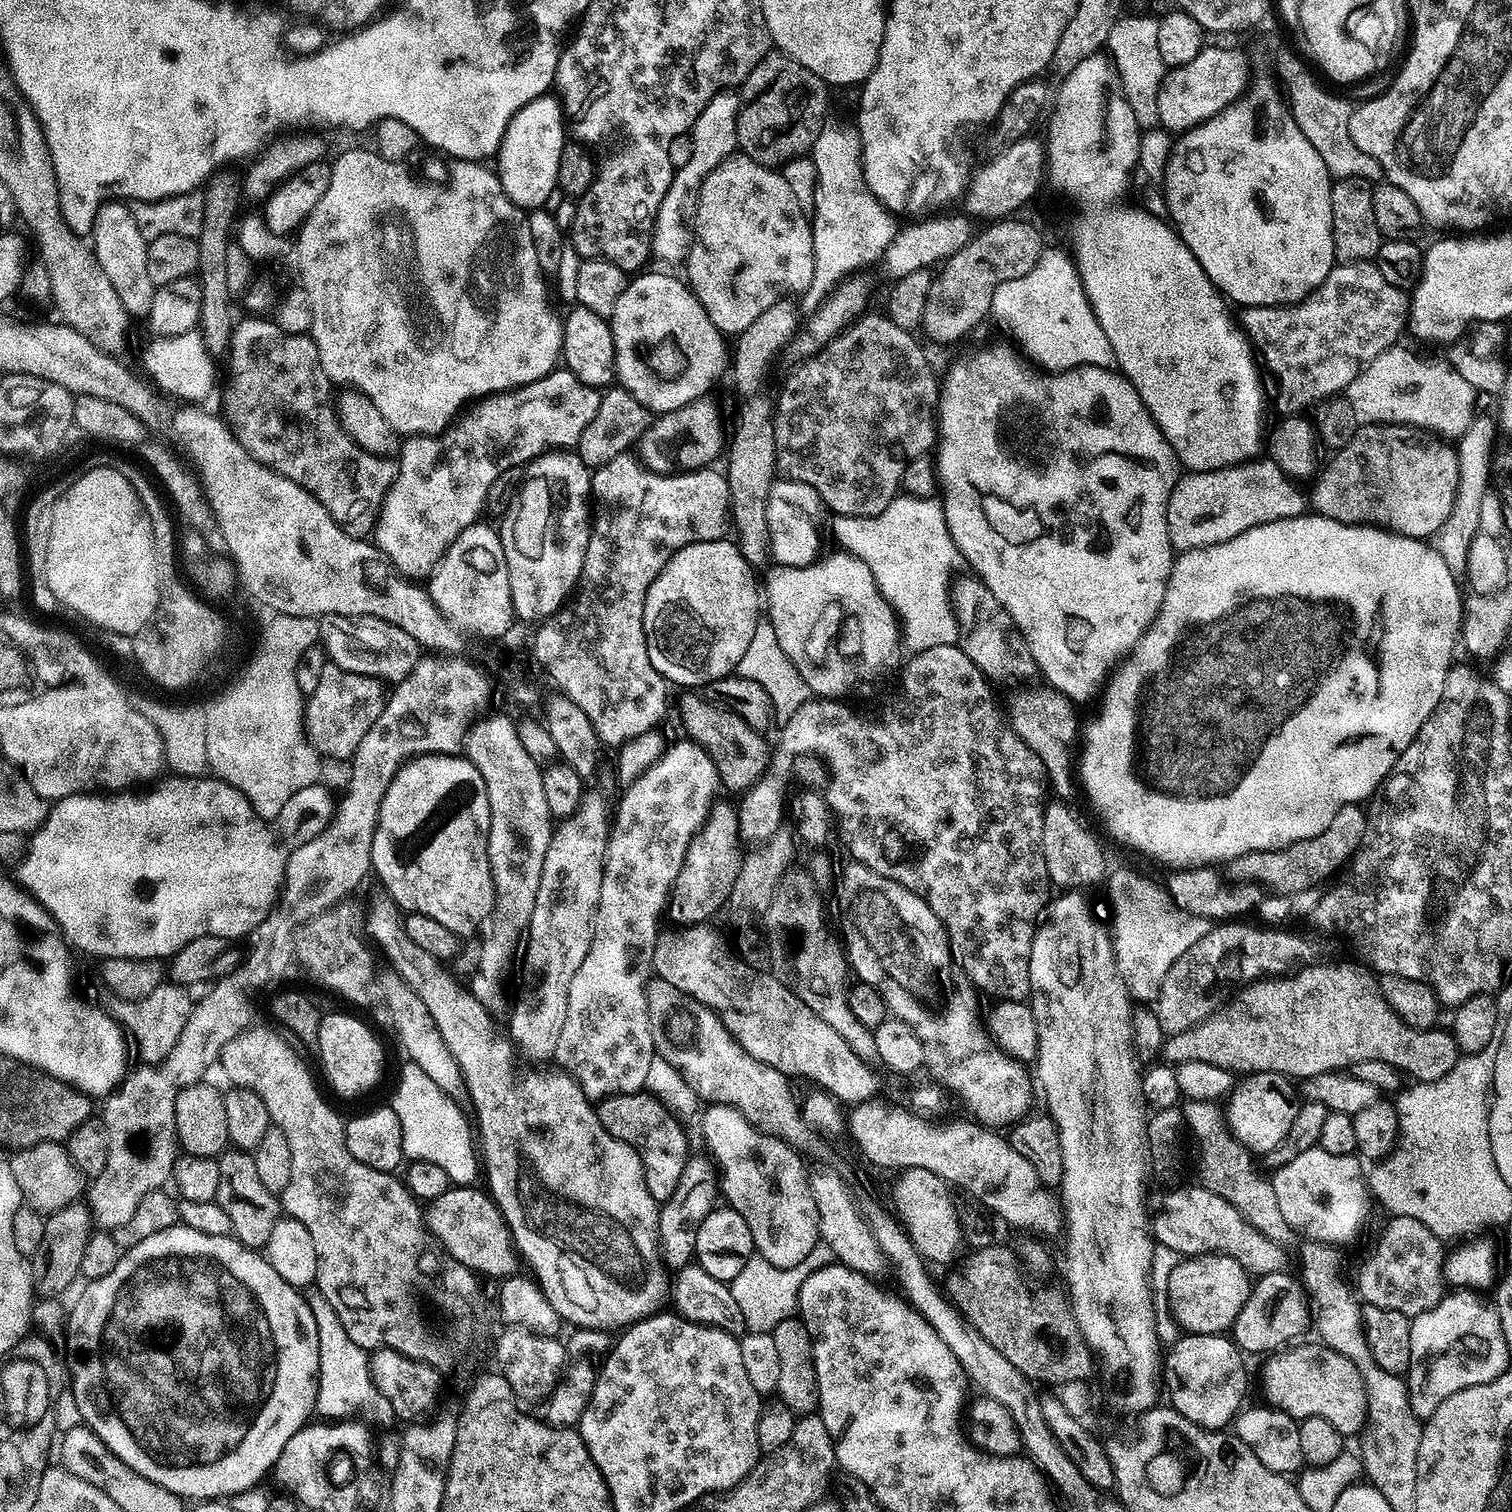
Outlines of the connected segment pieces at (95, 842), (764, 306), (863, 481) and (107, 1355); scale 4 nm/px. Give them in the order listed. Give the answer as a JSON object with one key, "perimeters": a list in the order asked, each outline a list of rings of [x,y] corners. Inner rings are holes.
{"perimeters":[[[[172,774],[169,777],[169,780],[161,779],[159,782],[153,783],[147,790],[121,790],[111,794],[81,794],[57,800],[49,807],[44,825],[31,833],[28,853],[18,866],[19,883],[24,891],[31,892],[35,900],[50,913],[55,927],[64,933],[64,939],[77,953],[79,953],[78,951],[89,952],[92,956],[100,956],[99,958],[113,956],[131,960],[163,961],[165,958],[175,956],[187,944],[203,936],[215,936],[221,941],[228,940],[224,942],[232,942],[235,936],[247,937],[267,918],[268,913],[277,903],[282,891],[284,871],[290,853],[299,844],[310,842],[315,836],[322,834],[322,830],[326,830],[326,826],[332,820],[334,796],[332,800],[331,794],[323,788],[323,783],[320,782],[306,786],[306,790],[298,790],[296,799],[289,802],[282,813],[284,828],[272,828],[276,826],[262,819],[238,789],[215,775],[182,776]],[[299,824],[300,836],[295,832],[295,828]]],[[[733,154],[709,174],[706,182],[702,182],[687,268],[688,287],[702,302],[710,322],[725,334],[744,332],[746,326],[770,310],[774,302],[806,292],[814,278],[810,216],[802,210],[786,178],[775,167],[755,164],[748,156]]],[[[864,314],[859,317],[851,326],[844,329],[839,336],[833,338],[833,340],[827,344],[826,347],[819,349],[815,354],[807,357],[808,361],[805,364],[800,364],[792,373],[788,376],[788,381],[784,384],[784,389],[780,392],[780,397],[777,395],[774,400],[774,415],[772,418],[772,425],[774,426],[774,438],[776,439],[776,467],[781,477],[789,480],[795,480],[798,484],[805,484],[813,488],[817,494],[820,495],[820,499],[824,501],[824,507],[829,513],[838,516],[877,516],[882,514],[882,510],[886,510],[886,506],[890,506],[890,502],[895,500],[898,493],[901,491],[904,482],[904,471],[906,466],[912,461],[917,460],[922,455],[931,453],[934,445],[938,439],[938,426],[934,421],[934,413],[938,408],[938,376],[932,373],[932,364],[928,361],[928,356],[924,353],[924,348],[915,339],[917,338],[913,333],[906,330],[898,330],[898,326],[894,326],[894,322],[888,320],[887,315],[879,314],[880,316],[868,316]]],[[[183,1226],[167,1228],[162,1230],[162,1234],[153,1234],[151,1238],[138,1242],[121,1255],[116,1268],[87,1287],[88,1292],[81,1294],[72,1313],[69,1311],[66,1316],[66,1359],[70,1396],[72,1394],[76,1399],[77,1410],[89,1420],[85,1420],[89,1425],[94,1426],[98,1438],[102,1438],[102,1442],[106,1442],[109,1450],[122,1458],[130,1470],[142,1474],[142,1478],[150,1478],[150,1482],[158,1482],[158,1486],[166,1490],[183,1494],[189,1501],[215,1501],[250,1491],[267,1471],[269,1473],[275,1467],[286,1442],[290,1442],[290,1438],[309,1423],[308,1415],[313,1415],[316,1406],[319,1390],[318,1327],[305,1300],[305,1293],[297,1285],[283,1281],[257,1249],[246,1247],[235,1236],[198,1234],[198,1230]],[[256,1296],[268,1296],[268,1301],[263,1304],[256,1300]],[[219,1460],[220,1477],[212,1480]]]]}

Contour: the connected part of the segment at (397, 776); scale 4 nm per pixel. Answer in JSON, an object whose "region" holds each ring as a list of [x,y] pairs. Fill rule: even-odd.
{"region":[[[430,752],[421,756],[413,756],[394,774],[390,786],[386,790],[386,798],[382,798],[382,806],[376,823],[376,833],[372,843],[372,867],[374,876],[381,880],[383,891],[394,898],[394,902],[405,913],[426,914],[426,918],[434,918],[434,922],[442,922],[446,930],[455,936],[467,938],[475,933],[480,925],[488,919],[492,912],[492,904],[496,901],[496,891],[492,885],[492,871],[488,861],[488,835],[490,834],[490,798],[486,794],[486,782],[482,782],[482,774],[471,764],[464,754],[445,754]]]}

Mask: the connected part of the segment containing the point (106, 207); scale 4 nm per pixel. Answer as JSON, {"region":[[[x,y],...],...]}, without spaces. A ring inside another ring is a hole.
{"region":[[[122,202],[112,203],[116,204],[103,203],[96,212],[90,233],[90,240],[93,240],[91,240],[92,249],[123,308],[131,317],[142,320],[148,316],[153,306],[153,294],[156,289],[155,284],[150,280],[150,274],[147,273],[148,243],[138,230],[131,209]]]}

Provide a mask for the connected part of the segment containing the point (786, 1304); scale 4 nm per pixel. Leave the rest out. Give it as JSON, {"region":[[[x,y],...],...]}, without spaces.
{"region":[[[817,1246],[807,1258],[798,1262],[798,1266],[793,1268],[774,1266],[763,1260],[759,1254],[750,1257],[746,1266],[742,1266],[738,1278],[730,1281],[734,1299],[738,1302],[739,1309],[742,1310],[747,1331],[768,1334],[778,1326],[778,1322],[796,1316],[800,1307],[802,1284],[810,1278],[812,1272],[825,1268],[828,1264],[833,1263],[833,1260],[832,1251],[827,1246]]]}

